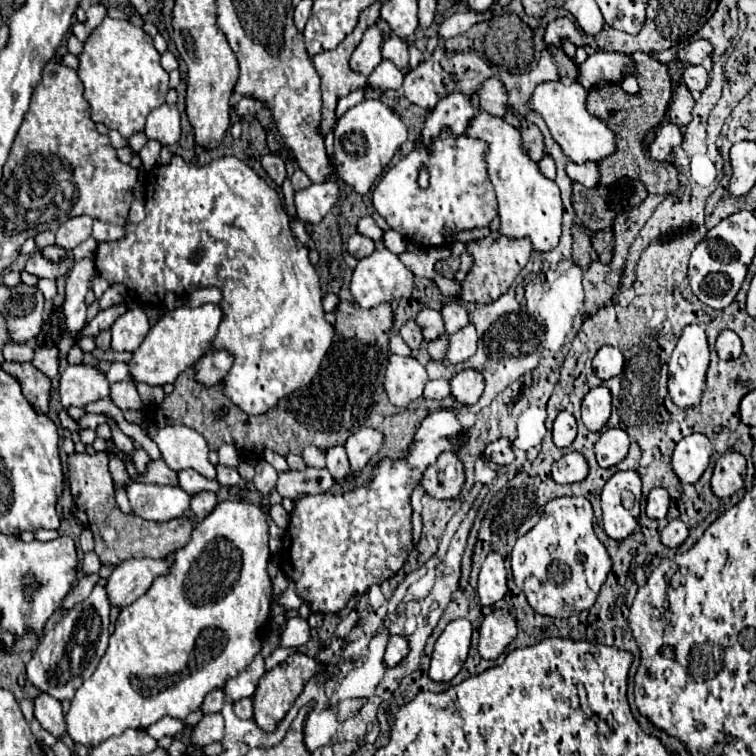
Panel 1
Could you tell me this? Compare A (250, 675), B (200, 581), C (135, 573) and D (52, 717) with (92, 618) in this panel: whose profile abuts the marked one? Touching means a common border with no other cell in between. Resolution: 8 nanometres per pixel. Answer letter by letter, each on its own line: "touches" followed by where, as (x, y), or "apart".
A: apart
B: touches (95, 668)
C: touches (107, 595)
D: touches (51, 695)

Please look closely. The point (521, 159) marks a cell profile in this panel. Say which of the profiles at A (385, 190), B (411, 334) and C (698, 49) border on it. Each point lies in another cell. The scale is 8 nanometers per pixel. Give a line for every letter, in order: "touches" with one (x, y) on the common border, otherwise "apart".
A: touches (487, 168)
B: apart
C: apart

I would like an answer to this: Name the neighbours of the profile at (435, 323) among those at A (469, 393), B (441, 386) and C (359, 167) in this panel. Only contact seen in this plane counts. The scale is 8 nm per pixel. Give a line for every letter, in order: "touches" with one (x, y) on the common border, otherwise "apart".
A: apart
B: apart
C: apart

